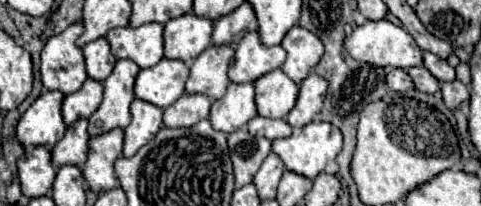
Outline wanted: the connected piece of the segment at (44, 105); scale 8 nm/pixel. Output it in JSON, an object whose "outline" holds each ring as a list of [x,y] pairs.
{"outline":[[[44,92],[22,114],[16,124],[16,138],[22,146],[54,146],[62,140],[66,124],[62,120],[62,92]]]}

